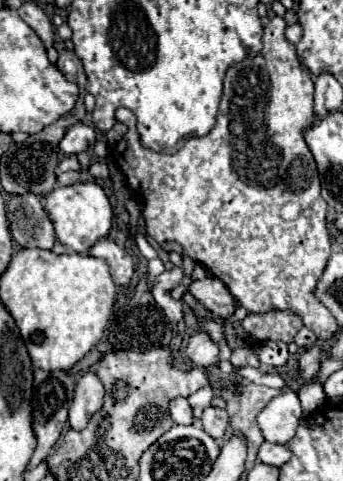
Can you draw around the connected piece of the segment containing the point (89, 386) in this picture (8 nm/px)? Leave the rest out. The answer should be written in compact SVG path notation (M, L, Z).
M87 372L77 380L75 396L69 410L69 422L73 430L87 428L89 418L103 408L103 396L105 396L103 384L93 372Z

